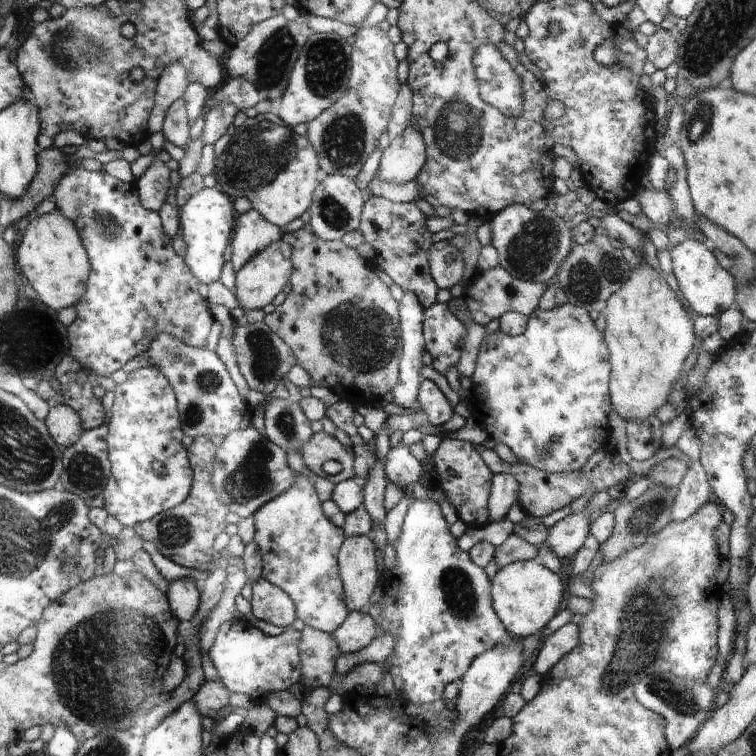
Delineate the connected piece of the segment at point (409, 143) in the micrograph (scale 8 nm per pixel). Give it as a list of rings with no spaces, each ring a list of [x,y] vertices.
[[[411,126],[389,142],[379,160],[379,170],[375,174],[377,182],[387,184],[407,184],[413,182],[423,170],[427,160],[427,150],[421,132]]]

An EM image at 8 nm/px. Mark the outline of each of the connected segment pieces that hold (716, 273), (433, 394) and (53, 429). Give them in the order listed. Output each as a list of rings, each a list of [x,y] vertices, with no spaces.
[[[687,238],[675,248],[667,250],[673,264],[673,280],[679,286],[681,296],[685,298],[685,304],[693,314],[699,316],[721,316],[725,310],[729,310],[729,304],[733,298],[733,278],[727,274],[727,270],[721,266],[715,254],[711,254],[703,244]]]
[[[421,380],[417,392],[417,404],[427,414],[429,422],[437,428],[441,428],[453,416],[453,408],[431,380]]]
[[[57,404],[55,408],[51,408],[51,414],[45,422],[49,426],[51,436],[65,448],[73,448],[85,432],[79,414],[73,412],[73,408],[67,404]]]

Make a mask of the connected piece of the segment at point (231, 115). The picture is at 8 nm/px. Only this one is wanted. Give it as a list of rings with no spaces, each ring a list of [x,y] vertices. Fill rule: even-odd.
[[[219,104],[205,112],[205,128],[201,134],[201,140],[205,146],[213,146],[223,134],[233,136],[235,118],[241,114],[241,110],[235,104]]]

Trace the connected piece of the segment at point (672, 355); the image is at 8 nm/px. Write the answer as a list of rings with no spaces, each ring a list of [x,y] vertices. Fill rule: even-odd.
[[[647,262],[635,266],[623,286],[609,296],[603,318],[603,338],[609,352],[609,398],[613,410],[623,420],[645,422],[663,404],[671,382],[677,378],[681,362],[693,346],[691,316],[687,316],[665,284],[665,274]]]

